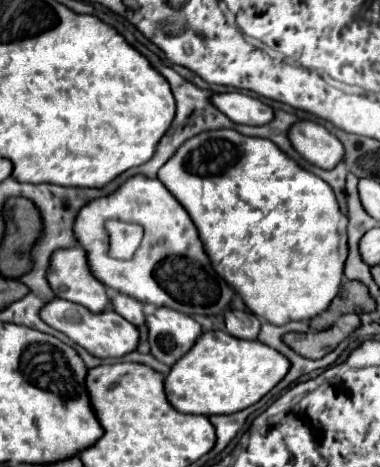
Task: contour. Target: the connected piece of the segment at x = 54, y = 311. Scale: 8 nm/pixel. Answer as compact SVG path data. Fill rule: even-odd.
M52 300L52 304L46 304L40 312L42 320L60 330L62 334L66 334L72 342L76 342L78 346L86 348L90 354L94 354L96 358L122 358L130 352L134 352L140 344L140 332L136 326L128 324L122 316L118 316L116 312L112 310L104 310L100 314L92 314L88 312L86 308L80 308L72 302L66 302L66 300Z

